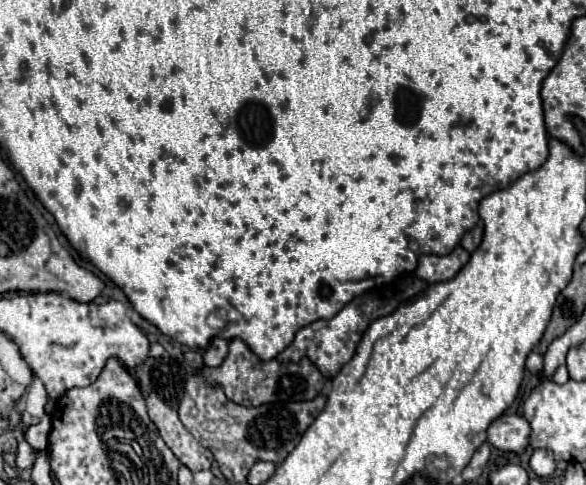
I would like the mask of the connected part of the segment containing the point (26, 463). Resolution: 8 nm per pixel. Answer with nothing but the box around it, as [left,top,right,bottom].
[16,441,36,469]

